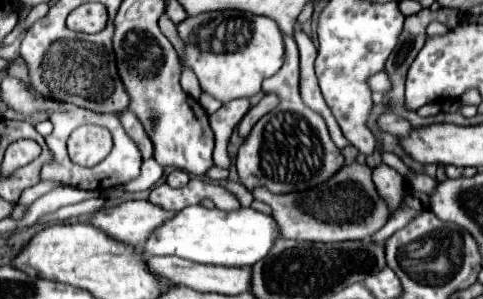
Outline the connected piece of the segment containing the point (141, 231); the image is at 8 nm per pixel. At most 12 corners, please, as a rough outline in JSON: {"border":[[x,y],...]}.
{"border":[[149,200],[97,212],[91,224],[143,246],[177,212]]}

